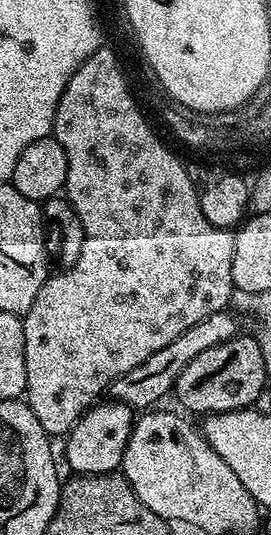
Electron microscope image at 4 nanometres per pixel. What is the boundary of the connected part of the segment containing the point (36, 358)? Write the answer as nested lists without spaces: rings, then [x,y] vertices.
[[[107,46],[96,49],[78,70],[66,82],[66,90],[62,90],[62,98],[56,107],[56,117],[52,123],[52,136],[66,150],[66,182],[64,192],[66,198],[72,203],[72,208],[78,214],[78,222],[82,222],[84,241],[82,242],[82,254],[78,254],[78,262],[74,266],[57,271],[49,275],[45,280],[42,290],[38,290],[38,298],[34,298],[34,306],[23,313],[24,333],[26,334],[26,403],[30,410],[34,410],[34,418],[42,426],[42,430],[48,433],[49,437],[63,437],[72,431],[73,426],[79,422],[80,417],[101,399],[100,396],[109,391],[114,382],[126,370],[134,370],[134,366],[142,366],[150,354],[158,354],[162,346],[170,346],[178,334],[190,330],[194,322],[202,322],[215,312],[225,311],[232,299],[232,259],[234,258],[234,242],[236,241],[235,231],[227,228],[219,228],[210,222],[206,222],[206,214],[202,214],[200,205],[200,192],[190,179],[186,176],[184,169],[185,161],[179,160],[162,141],[156,137],[154,129],[148,125],[146,117],[140,113],[132,92],[128,89],[128,80],[120,69],[120,60],[111,52]]]

